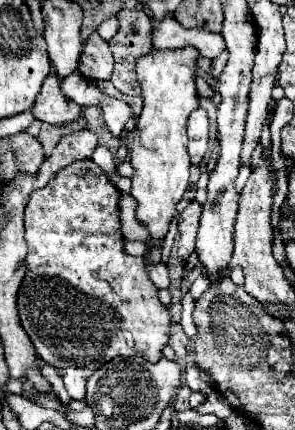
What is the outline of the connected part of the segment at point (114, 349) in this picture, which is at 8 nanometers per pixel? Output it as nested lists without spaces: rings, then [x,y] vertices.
[[[78,160],[66,168],[62,168],[46,188],[42,190],[36,190],[32,192],[30,196],[30,202],[26,206],[26,218],[24,218],[24,226],[26,226],[26,242],[28,242],[28,256],[26,256],[26,276],[22,280],[22,286],[18,290],[18,316],[20,316],[20,322],[22,322],[22,328],[26,330],[26,334],[30,336],[34,348],[36,348],[36,354],[52,364],[64,384],[66,384],[66,390],[70,394],[72,400],[84,400],[86,396],[86,382],[88,378],[100,368],[102,362],[108,362],[116,356],[144,356],[148,362],[156,364],[160,358],[162,358],[162,348],[168,344],[170,340],[170,324],[172,324],[172,318],[170,318],[170,312],[168,308],[160,302],[158,298],[158,290],[156,286],[152,284],[152,280],[148,278],[148,272],[144,268],[144,258],[138,258],[138,256],[128,256],[124,254],[122,250],[122,244],[124,244],[124,238],[122,238],[122,232],[120,232],[120,210],[118,210],[118,198],[120,198],[120,190],[106,178],[106,174],[100,170],[98,164],[94,164],[92,160]]]

